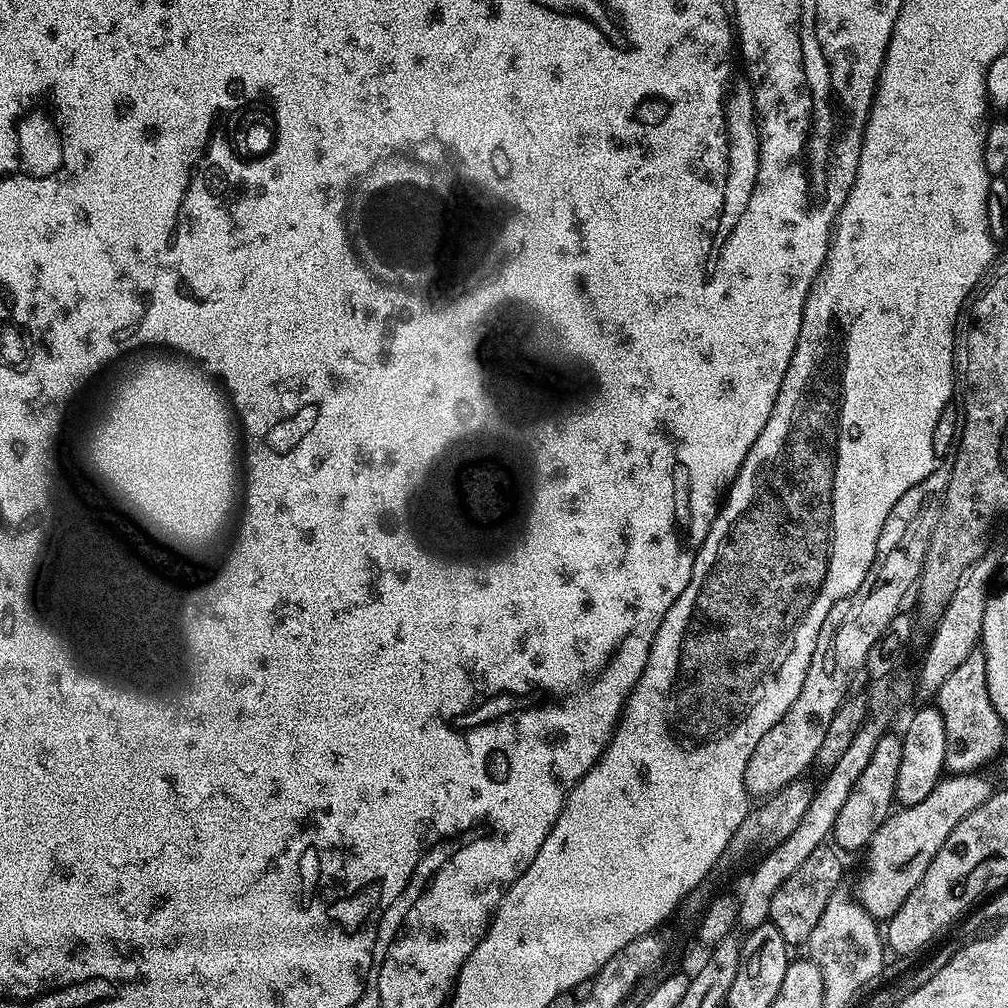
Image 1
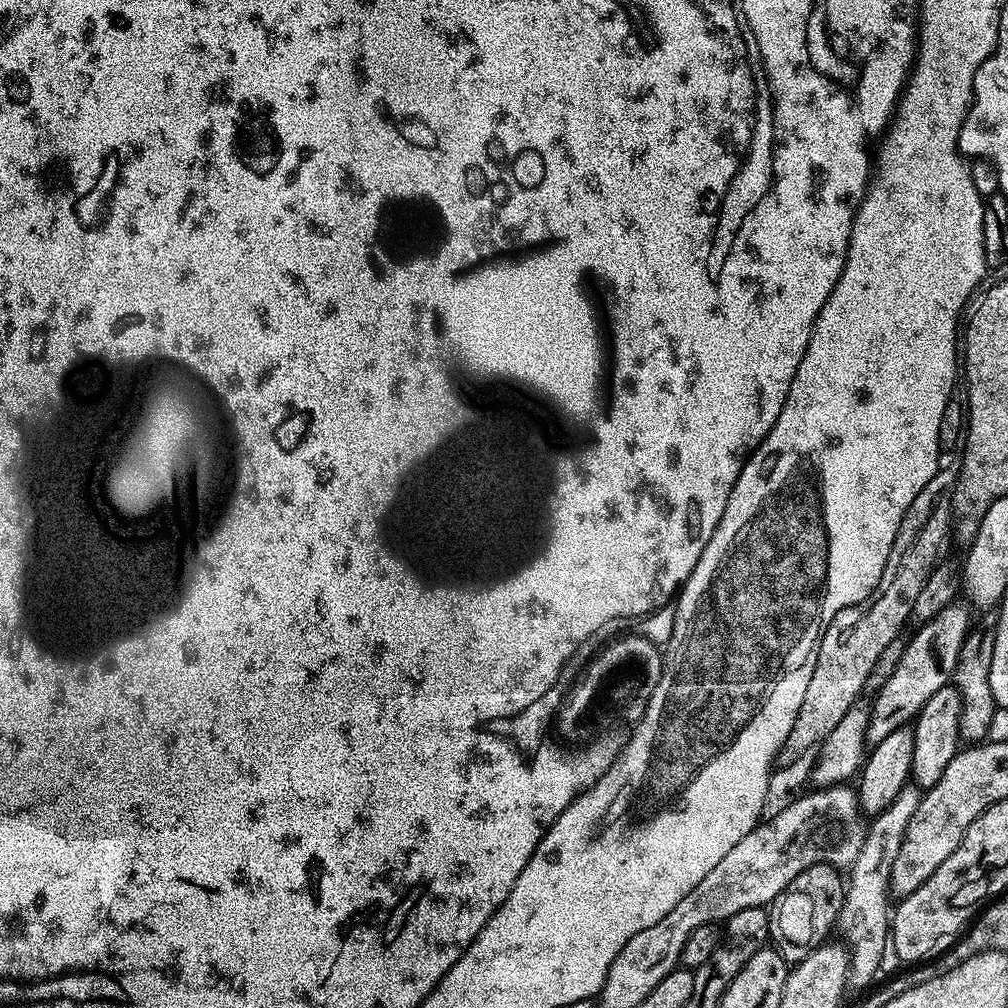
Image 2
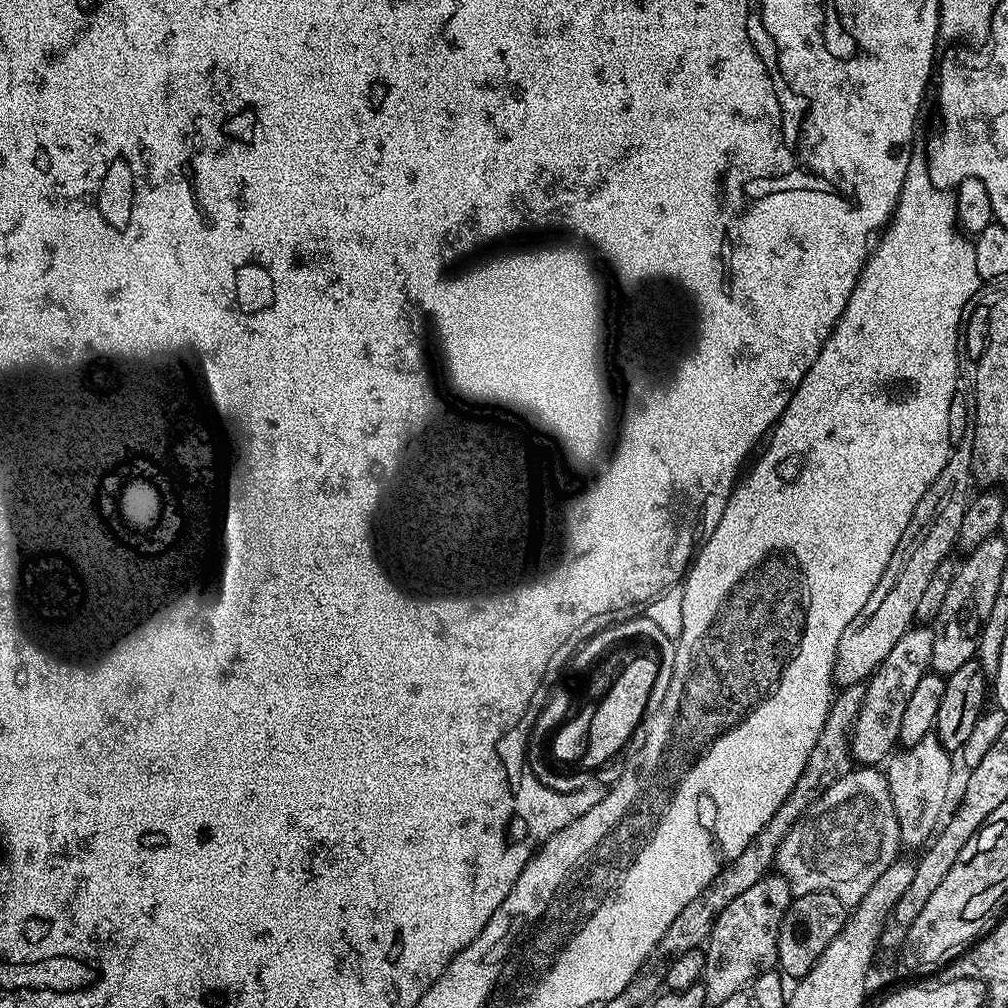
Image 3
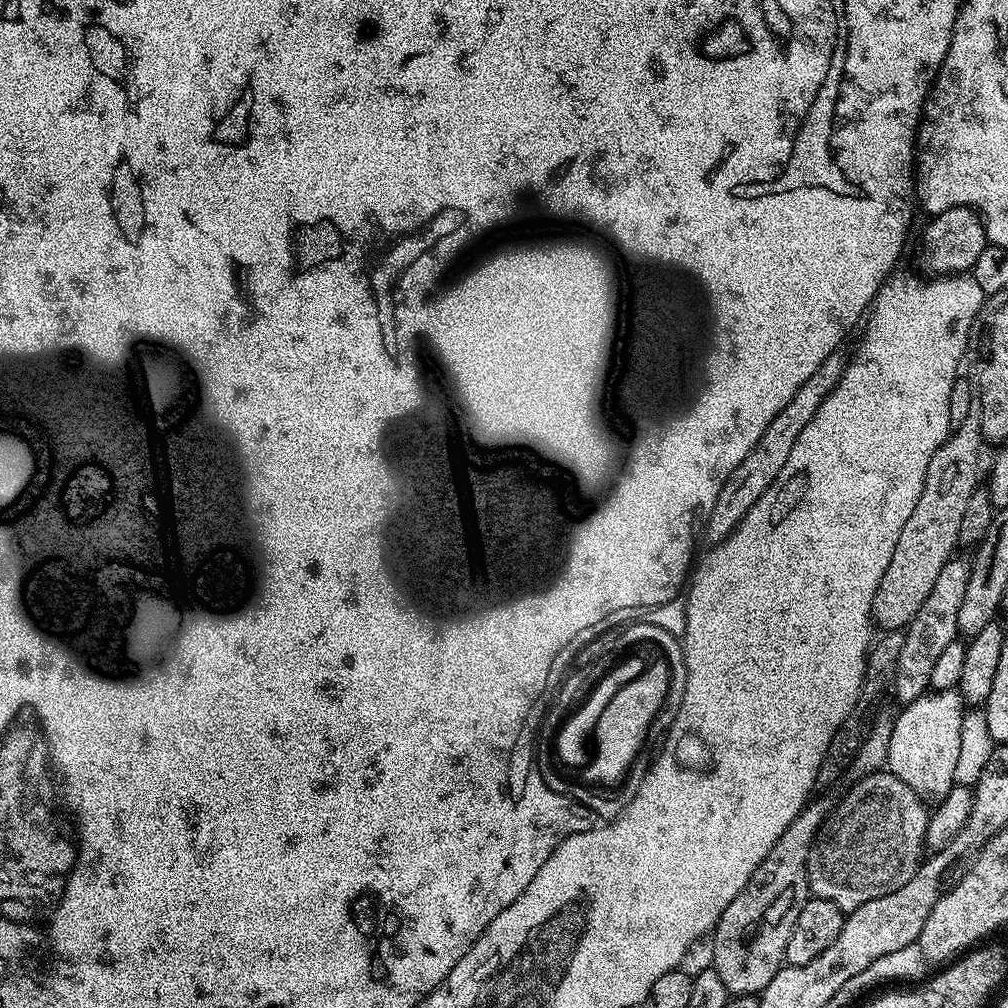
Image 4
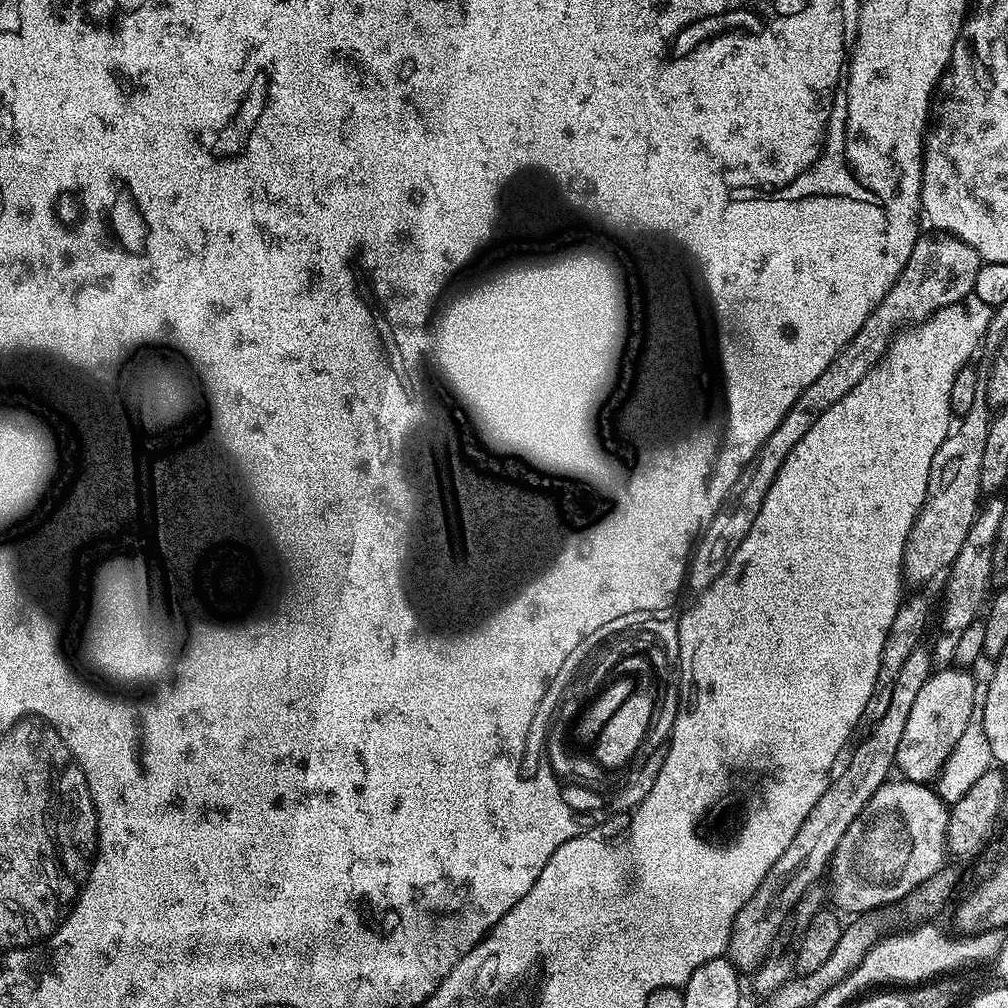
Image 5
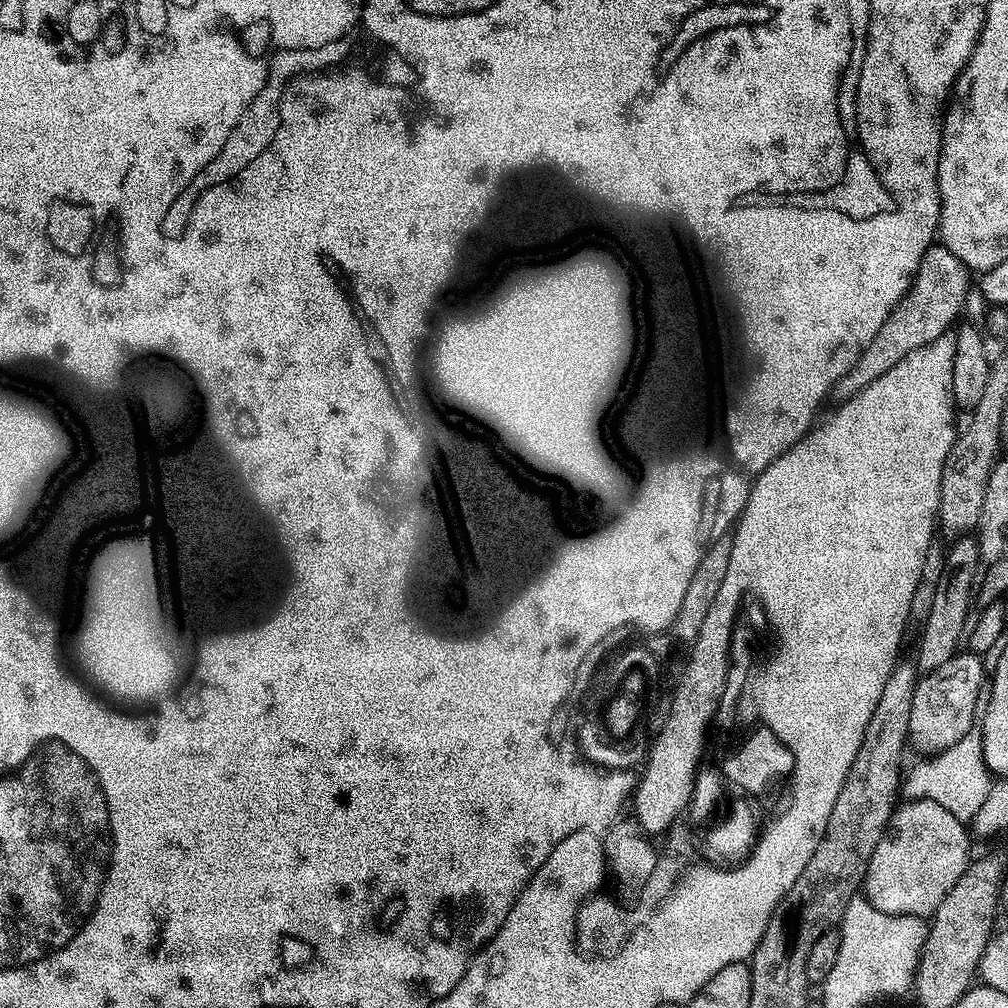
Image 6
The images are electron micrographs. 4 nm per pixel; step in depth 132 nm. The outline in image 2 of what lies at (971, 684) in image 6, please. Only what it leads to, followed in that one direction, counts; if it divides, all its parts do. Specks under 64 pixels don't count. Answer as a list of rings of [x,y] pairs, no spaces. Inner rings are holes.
[[[909,782],[902,790],[898,790],[898,798],[886,806],[869,823],[868,837],[862,846],[862,854],[858,854],[855,863],[852,864],[850,875],[846,880],[844,893],[844,905],[840,911],[839,927],[848,932],[850,943],[850,982],[855,988],[869,987],[884,960],[884,951],[890,948],[890,904],[888,908],[888,896],[890,897],[890,885],[894,860],[898,858],[898,852],[902,846],[902,840],[910,826],[910,820],[914,818],[914,812],[918,810],[922,792],[915,783]]]

